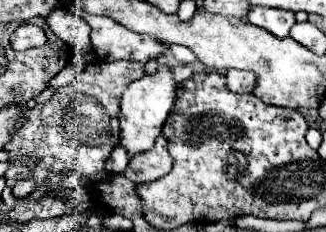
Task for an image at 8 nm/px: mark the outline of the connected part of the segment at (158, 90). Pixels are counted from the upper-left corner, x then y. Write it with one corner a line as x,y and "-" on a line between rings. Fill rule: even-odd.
159,65
155,75
137,79
125,89
121,97
119,121
121,121
121,145
129,151
129,157
141,151
149,151
155,145
155,139
161,135
163,123
171,113
175,99
177,99
177,81
169,65

